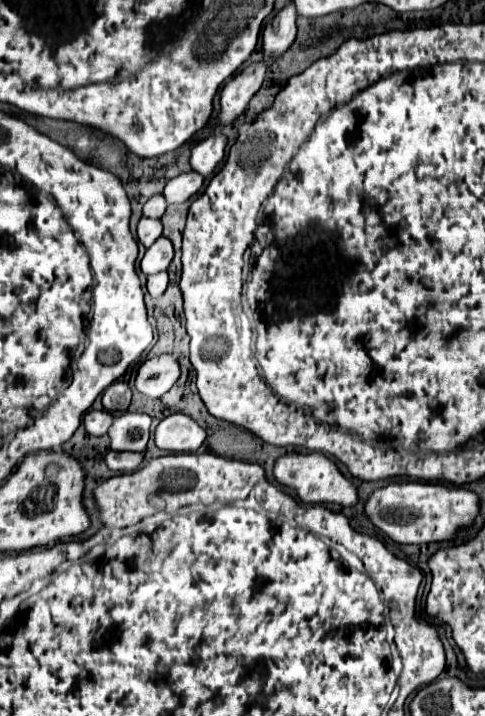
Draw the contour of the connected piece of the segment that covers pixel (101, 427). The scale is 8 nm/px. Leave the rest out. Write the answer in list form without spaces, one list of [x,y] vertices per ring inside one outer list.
[[[102,409],[102,411],[90,411],[84,419],[84,425],[90,435],[104,435],[104,433],[108,433],[112,421],[114,421],[114,415],[110,411]]]

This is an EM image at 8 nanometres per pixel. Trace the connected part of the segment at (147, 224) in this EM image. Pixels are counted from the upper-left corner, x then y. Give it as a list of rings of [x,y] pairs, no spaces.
[[[142,217],[138,223],[138,239],[144,247],[150,247],[152,241],[156,241],[162,235],[162,221],[160,219],[148,219]]]

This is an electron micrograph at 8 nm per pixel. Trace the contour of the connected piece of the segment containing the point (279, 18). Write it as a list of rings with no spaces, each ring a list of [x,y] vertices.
[[[288,1],[284,9],[276,13],[264,27],[264,55],[282,57],[284,51],[294,43],[296,37],[296,7],[294,1]]]

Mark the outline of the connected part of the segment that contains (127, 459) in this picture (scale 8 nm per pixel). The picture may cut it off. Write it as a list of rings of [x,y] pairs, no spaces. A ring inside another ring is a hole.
[[[110,451],[106,455],[106,465],[108,465],[108,469],[122,473],[122,471],[138,469],[142,459],[144,459],[144,451],[142,453],[136,453],[136,451]]]

